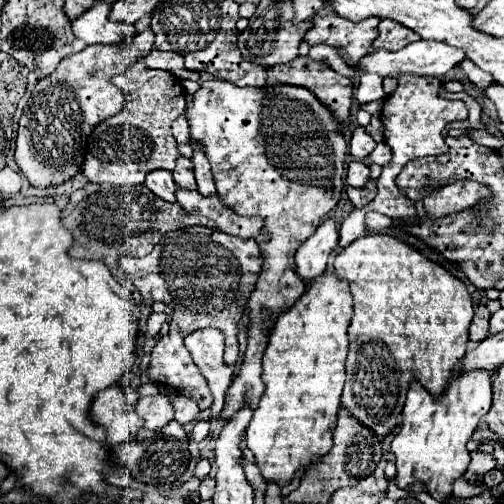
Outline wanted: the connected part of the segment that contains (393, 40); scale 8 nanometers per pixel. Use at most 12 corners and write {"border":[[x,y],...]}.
{"border":[[382,20],[374,50],[400,50],[420,40],[414,30]]}

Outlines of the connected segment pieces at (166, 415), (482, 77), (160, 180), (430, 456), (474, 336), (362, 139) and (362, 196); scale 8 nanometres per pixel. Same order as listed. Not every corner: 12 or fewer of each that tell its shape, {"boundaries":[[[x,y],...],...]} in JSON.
{"boundaries":[[[166,394],[138,398],[134,410],[144,428],[174,420]],[[468,58],[458,66],[478,86],[494,84],[488,72],[476,68]],[[152,170],[144,186],[164,202],[174,202],[178,186],[170,170]],[[456,370],[444,392],[416,380],[392,440],[406,488],[438,502],[470,464],[492,404],[490,370]],[[478,304],[470,322],[470,340],[474,344],[488,336],[490,310]],[[362,126],[352,130],[350,154],[366,158],[376,142]],[[376,180],[364,188],[348,186],[348,198],[356,208],[376,196]]]}

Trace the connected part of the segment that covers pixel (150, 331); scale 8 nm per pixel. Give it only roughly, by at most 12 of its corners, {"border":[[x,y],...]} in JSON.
{"border":[[152,314],[146,322],[146,338],[156,338],[166,320],[164,314]]}

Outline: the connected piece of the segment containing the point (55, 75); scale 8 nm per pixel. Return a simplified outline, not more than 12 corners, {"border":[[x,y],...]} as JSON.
{"border":[[154,34],[92,44],[40,80],[14,160],[36,188],[78,176],[82,138],[124,106],[110,78]]}

